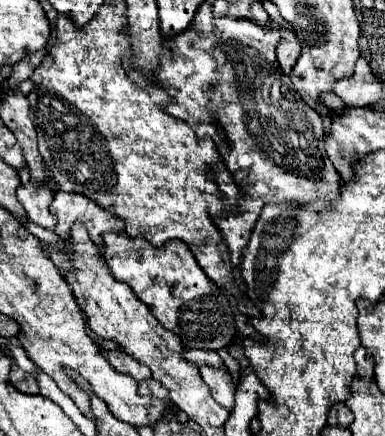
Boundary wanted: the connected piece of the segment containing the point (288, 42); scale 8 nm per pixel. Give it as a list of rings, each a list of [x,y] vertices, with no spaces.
[[[272,19],[266,23],[268,27],[272,29],[280,29],[282,31],[282,37],[280,37],[280,43],[276,47],[276,57],[278,57],[278,63],[280,63],[280,69],[284,73],[290,73],[292,67],[296,65],[296,59],[300,57],[300,43],[296,39],[296,35],[286,29],[286,27],[280,27],[278,23],[274,23]]]

